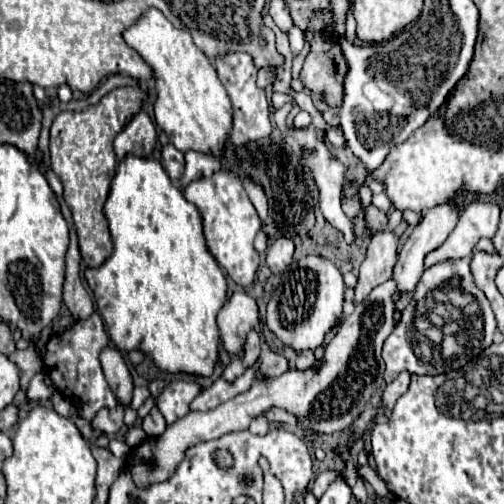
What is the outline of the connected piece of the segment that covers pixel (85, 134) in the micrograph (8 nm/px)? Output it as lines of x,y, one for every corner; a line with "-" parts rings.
119,87
85,111
59,113
51,125
51,169
63,183
63,197
73,213
81,257
87,267
99,267
113,253
113,239
103,211
117,167
113,139
143,109
145,99
147,93
141,87

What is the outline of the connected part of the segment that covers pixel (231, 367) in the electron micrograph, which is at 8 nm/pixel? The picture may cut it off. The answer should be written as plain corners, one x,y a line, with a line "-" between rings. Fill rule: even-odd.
233,359
227,367
225,367
225,371
223,371
223,379
227,379
227,381
233,381
235,377
239,377
239,375
243,375
245,373
245,365
241,363
241,359

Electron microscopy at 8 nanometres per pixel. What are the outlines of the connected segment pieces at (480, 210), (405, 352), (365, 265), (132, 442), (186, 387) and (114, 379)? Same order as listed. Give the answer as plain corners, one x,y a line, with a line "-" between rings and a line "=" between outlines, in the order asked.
473,199
461,213
457,227
453,233
445,239
443,245
439,245
429,257
425,257
425,269
449,261
449,259
463,259
469,257
475,243
481,237
493,237
499,225
499,211
501,207
491,201
=
405,311
393,333
383,343
383,361
385,361
385,383
393,381
401,371
407,371
411,375
441,375
445,373
447,359
437,357
437,365
425,365
421,359
415,357
411,343
407,339
407,329
413,325
413,311
=
391,231
373,233
371,243
367,247
365,261
361,263
355,301
361,303
369,291
393,275
393,265
397,261
397,237
=
129,427
127,429
127,433
125,433
125,443
129,445
129,447
137,447
139,443
143,443
147,439
147,435
145,435
145,431
141,429
141,427
=
173,381
169,383
157,397
157,409
163,413
165,421
173,425
173,421
185,417
189,413
189,403
201,393
201,387
197,383
187,383
187,381
=
105,347
99,355
99,361
101,361
105,379
111,385
113,393
117,395
117,399
123,405
127,405
131,401
133,381
131,381
131,373
129,373
129,367
127,367
121,351
115,347

